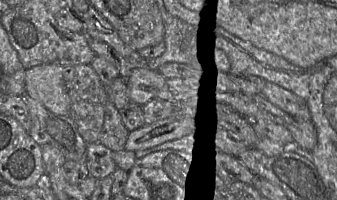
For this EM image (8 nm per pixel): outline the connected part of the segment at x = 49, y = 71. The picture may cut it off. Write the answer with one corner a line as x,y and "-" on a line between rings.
42,64
25,69
26,93
58,116
70,116
70,99
64,84
64,68

